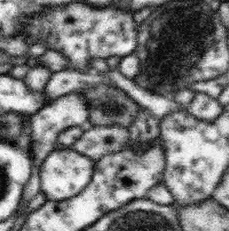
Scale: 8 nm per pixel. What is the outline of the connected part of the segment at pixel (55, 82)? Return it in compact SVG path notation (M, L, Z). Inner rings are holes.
M89 66L85 72L65 69L53 72L42 92L46 100L53 100L71 94L71 90L83 90L100 83L112 85L101 72L97 72L96 68L92 66Z

